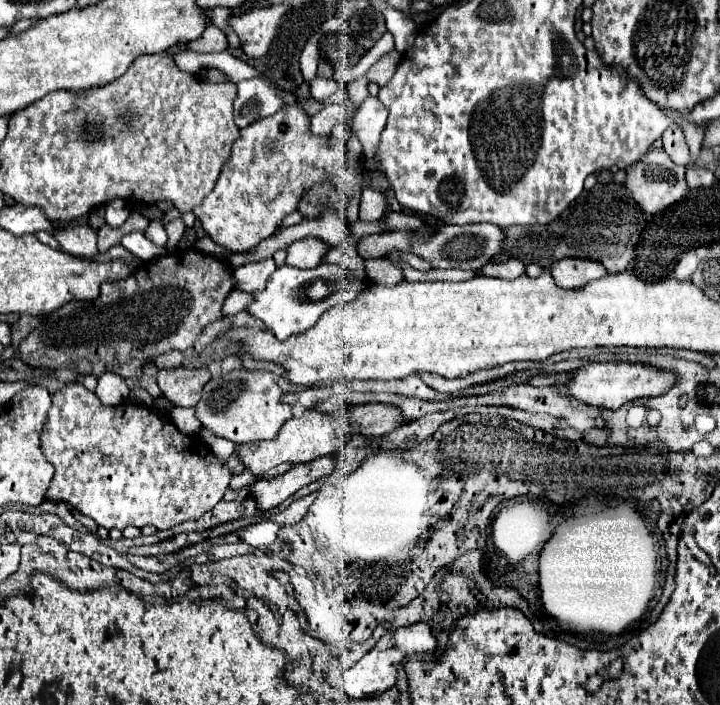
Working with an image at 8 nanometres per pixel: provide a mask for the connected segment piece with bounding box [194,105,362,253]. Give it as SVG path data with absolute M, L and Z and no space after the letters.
M286 105L272 117L260 119L246 129L240 129L240 137L232 147L232 155L222 167L222 173L214 185L214 189L204 197L204 201L194 209L196 219L200 219L206 235L220 247L240 253L250 251L262 239L270 237L276 231L276 225L292 211L296 211L300 197L314 185L332 179L344 201L350 199L354 187L362 183L362 161L356 165L348 165L346 161L346 145L336 141L334 137L316 137L310 133L310 117L302 107Z

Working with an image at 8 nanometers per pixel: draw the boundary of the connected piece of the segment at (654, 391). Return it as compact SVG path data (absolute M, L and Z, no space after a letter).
M592 363L582 369L574 371L572 381L566 385L566 391L570 397L580 399L588 405L606 407L606 409L618 409L624 403L642 399L642 397L658 397L666 393L674 385L674 377L670 373L662 373L662 369L654 369L652 365L642 363Z

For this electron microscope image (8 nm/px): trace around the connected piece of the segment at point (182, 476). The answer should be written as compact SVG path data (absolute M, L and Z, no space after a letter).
M80 381L66 383L52 395L40 449L46 461L54 465L54 477L46 491L46 499L68 503L106 529L124 531L130 525L172 529L184 521L198 519L224 497L234 477L230 469L224 469L224 461L220 461L198 435L184 435L164 413L130 399L114 407L102 405L98 395L88 391Z

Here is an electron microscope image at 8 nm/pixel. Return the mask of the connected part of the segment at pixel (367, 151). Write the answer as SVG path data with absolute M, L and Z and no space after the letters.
M368 95L358 107L358 113L352 123L352 131L358 137L363 154L368 159L372 159L374 155L374 147L380 141L380 133L386 125L386 119L388 119L388 109L372 95Z

